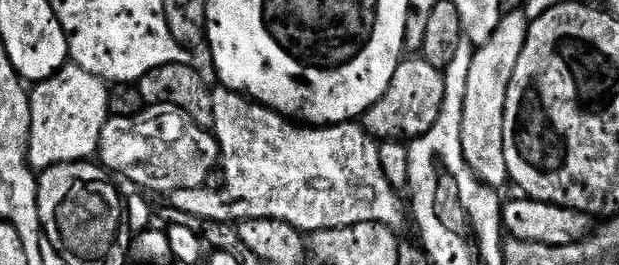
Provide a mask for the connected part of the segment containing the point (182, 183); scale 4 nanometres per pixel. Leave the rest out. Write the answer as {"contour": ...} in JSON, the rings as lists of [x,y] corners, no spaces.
{"contour":[[[152,103],[133,119],[119,115],[107,119],[100,133],[97,158],[107,172],[123,175],[143,192],[187,191],[203,186],[208,173],[219,166],[220,143],[218,147],[210,134],[176,105]]]}

